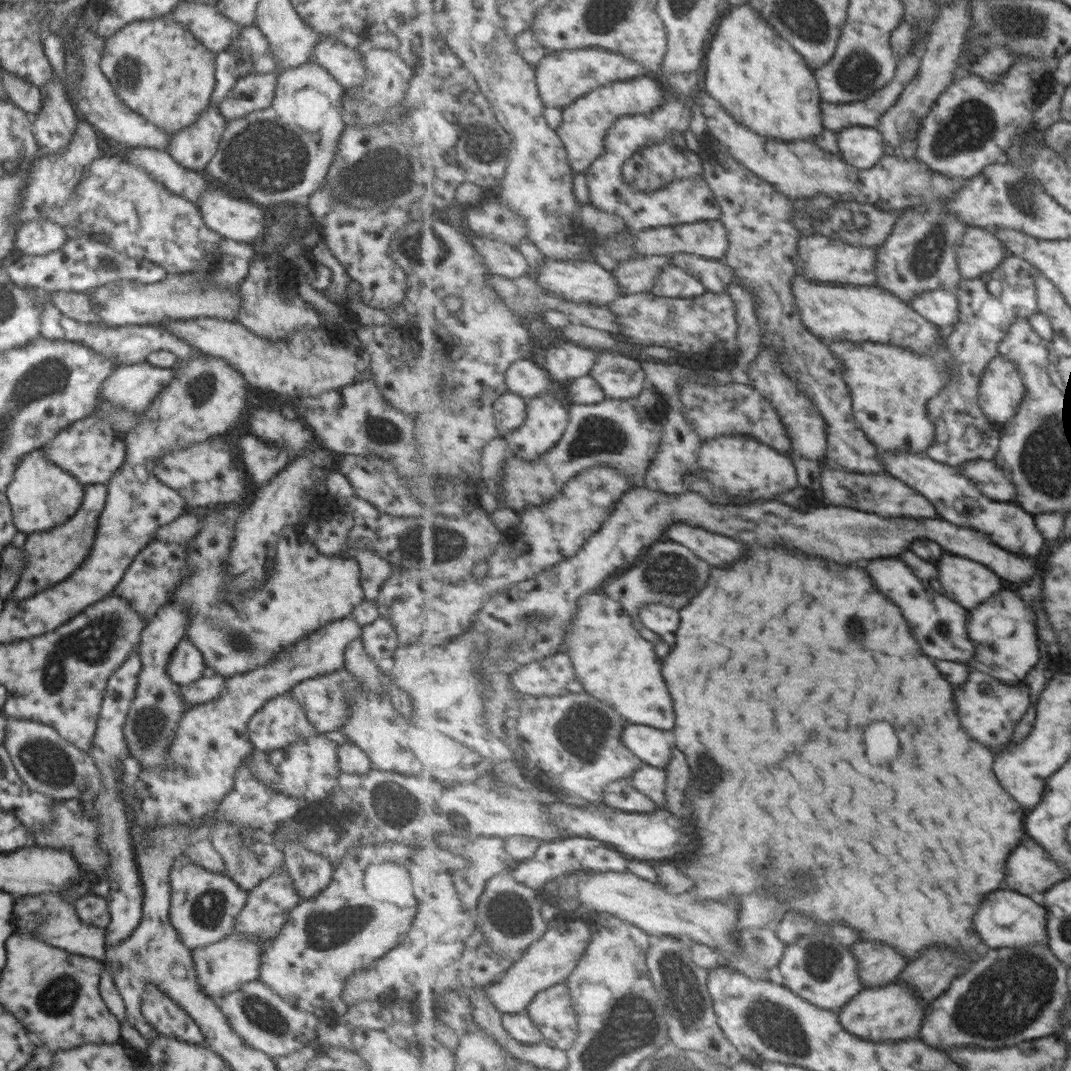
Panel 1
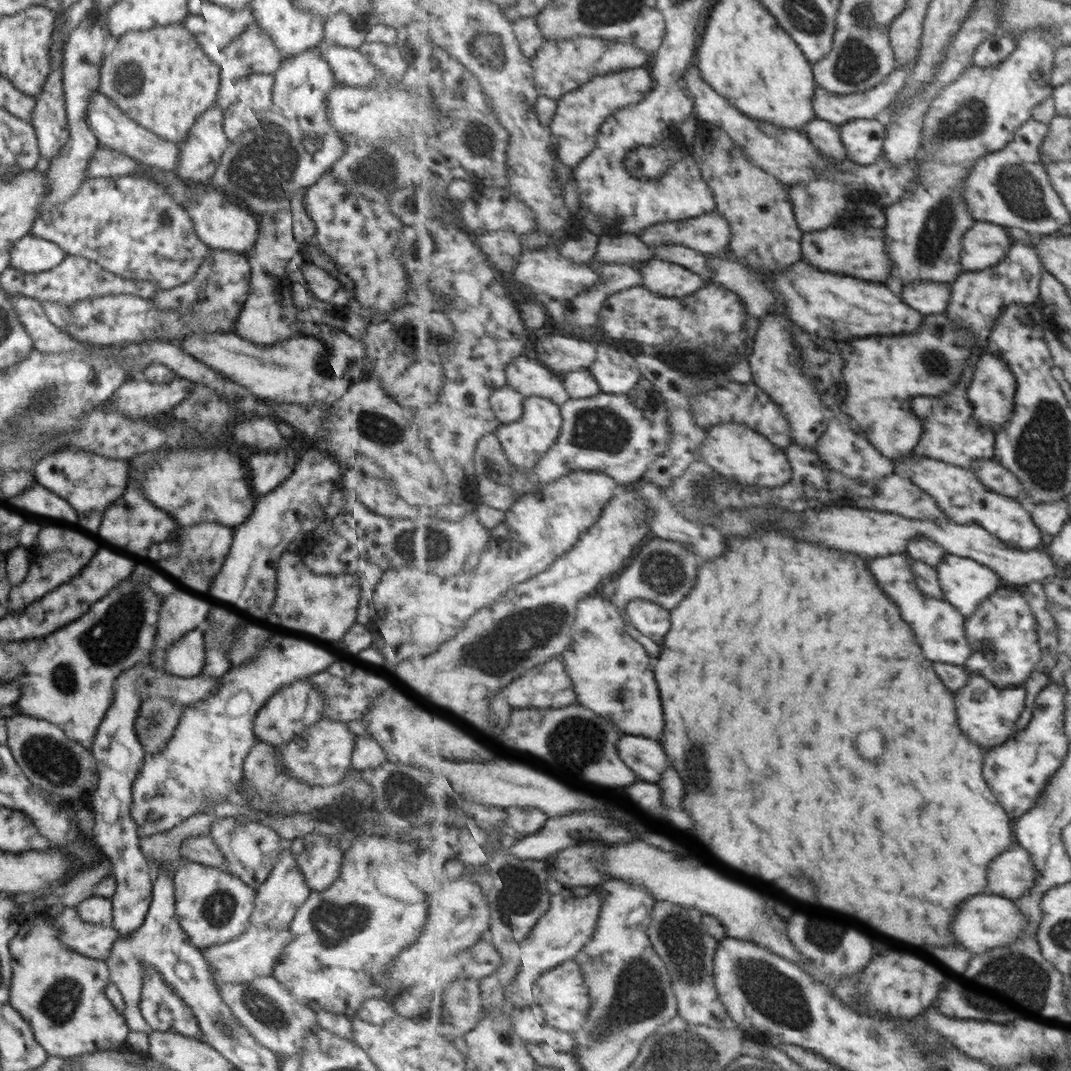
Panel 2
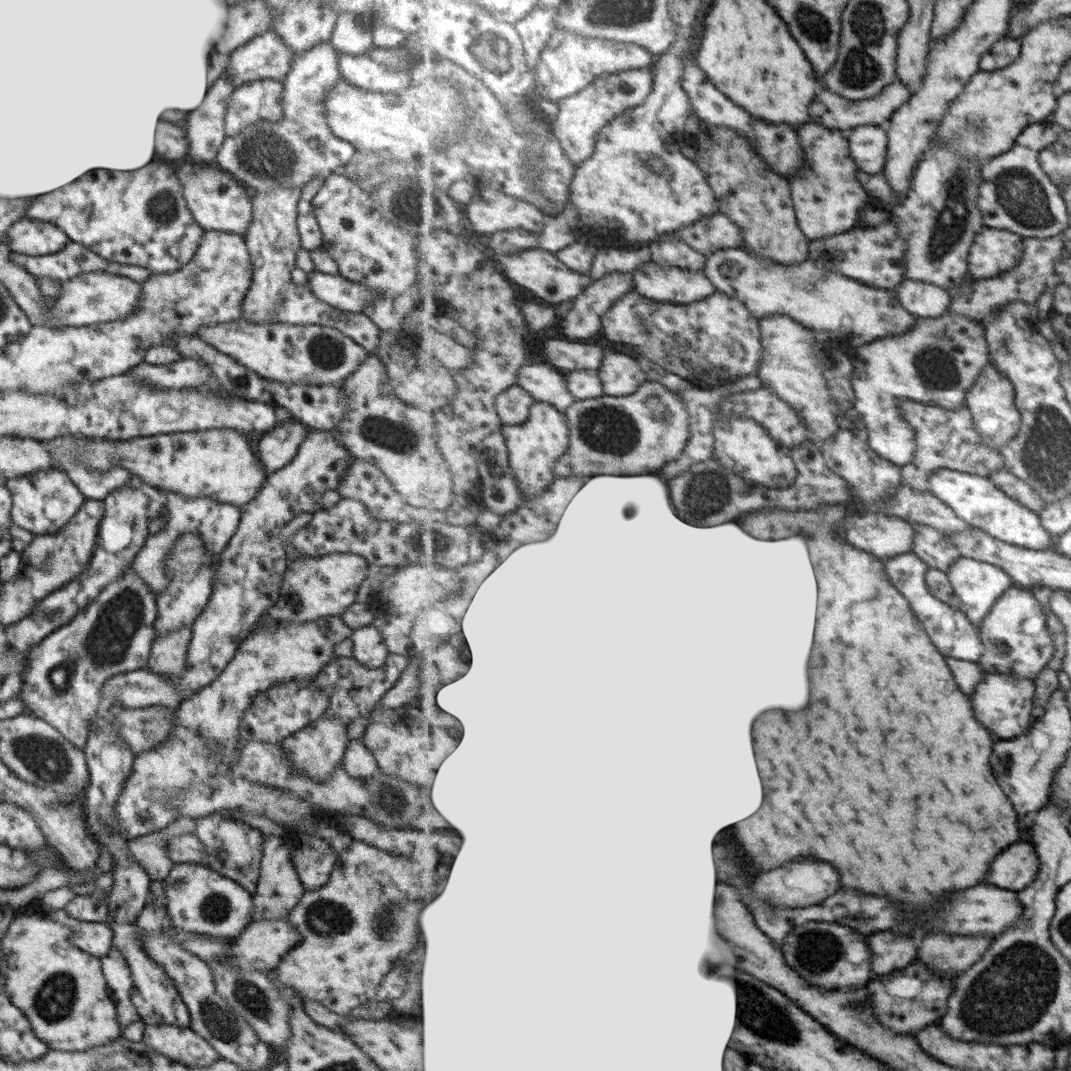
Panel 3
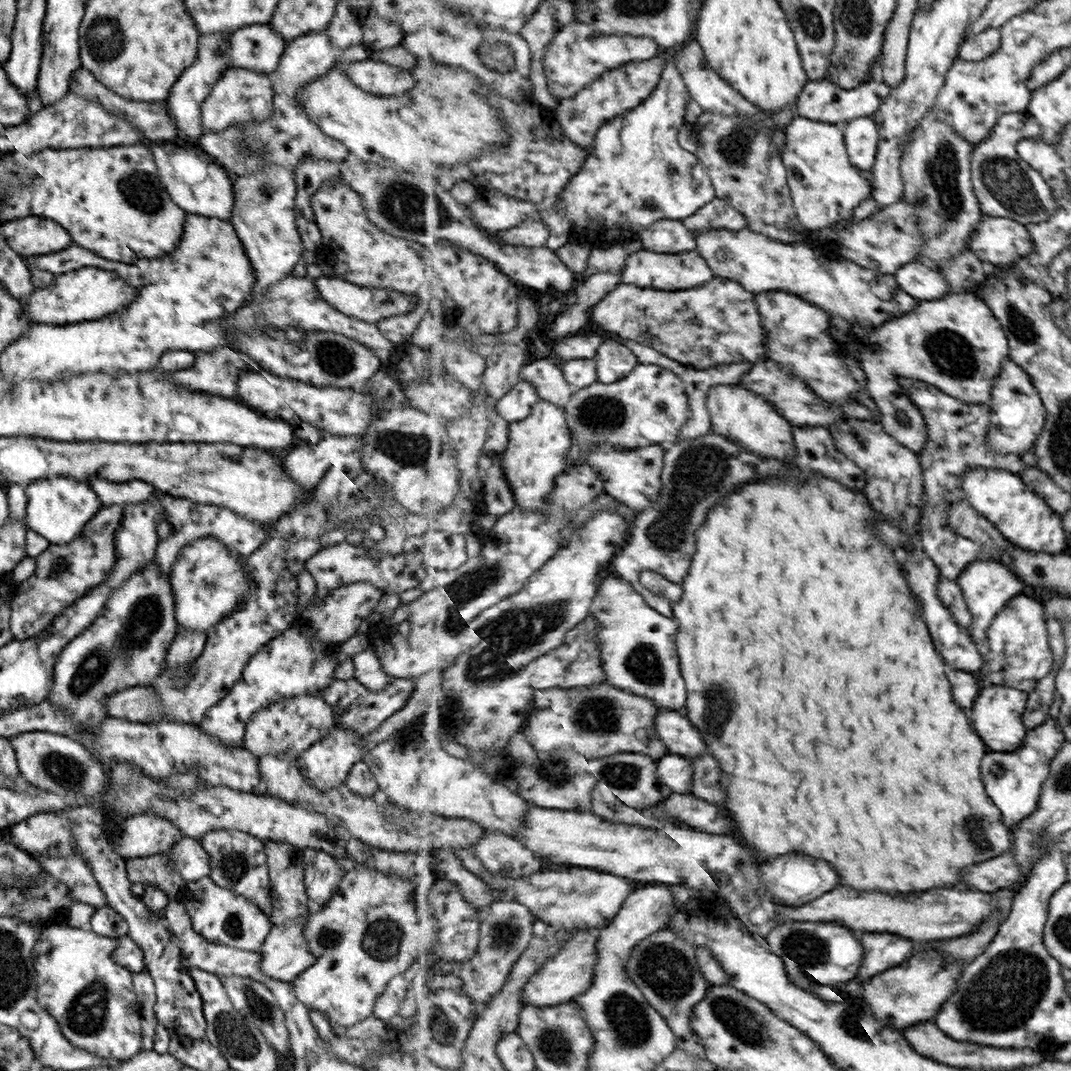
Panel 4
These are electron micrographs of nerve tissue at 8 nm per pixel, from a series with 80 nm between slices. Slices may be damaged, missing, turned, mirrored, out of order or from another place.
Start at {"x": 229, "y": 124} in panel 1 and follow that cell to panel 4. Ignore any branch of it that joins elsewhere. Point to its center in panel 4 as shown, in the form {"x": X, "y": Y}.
{"x": 291, "y": 135}

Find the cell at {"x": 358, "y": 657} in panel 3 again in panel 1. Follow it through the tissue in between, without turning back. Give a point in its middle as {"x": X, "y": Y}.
{"x": 379, "y": 637}

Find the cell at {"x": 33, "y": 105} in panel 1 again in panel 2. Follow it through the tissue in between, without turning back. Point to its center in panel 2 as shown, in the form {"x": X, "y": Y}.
{"x": 2, "y": 94}

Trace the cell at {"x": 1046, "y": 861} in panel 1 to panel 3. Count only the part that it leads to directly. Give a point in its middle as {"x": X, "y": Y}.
{"x": 1017, "y": 869}

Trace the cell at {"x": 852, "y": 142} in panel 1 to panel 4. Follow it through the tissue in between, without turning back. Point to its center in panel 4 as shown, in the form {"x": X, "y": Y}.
{"x": 862, "y": 138}

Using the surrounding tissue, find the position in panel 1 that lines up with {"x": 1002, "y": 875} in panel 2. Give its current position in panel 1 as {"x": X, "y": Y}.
{"x": 1011, "y": 869}

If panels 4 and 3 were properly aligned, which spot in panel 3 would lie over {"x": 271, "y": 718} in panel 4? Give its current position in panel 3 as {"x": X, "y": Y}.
{"x": 263, "y": 696}

